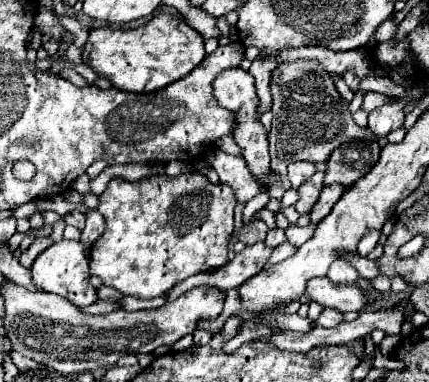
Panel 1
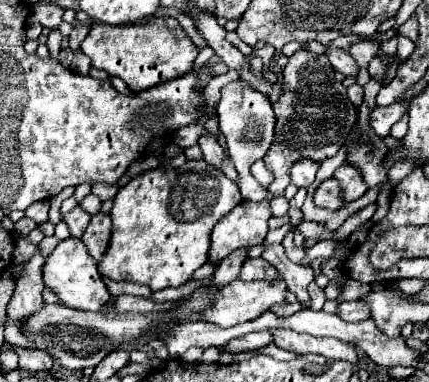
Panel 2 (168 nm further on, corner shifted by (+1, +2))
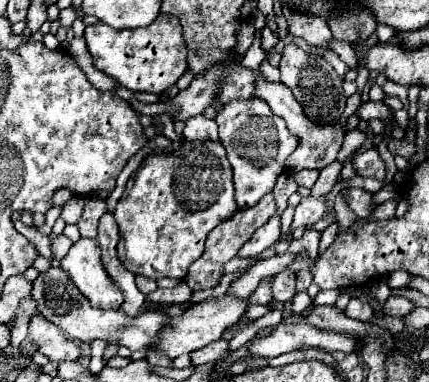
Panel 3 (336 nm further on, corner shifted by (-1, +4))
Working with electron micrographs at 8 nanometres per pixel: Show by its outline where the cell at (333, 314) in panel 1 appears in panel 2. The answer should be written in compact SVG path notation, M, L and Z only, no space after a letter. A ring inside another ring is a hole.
M343 301L339 303L339 309L337 309L339 317L343 321L363 321L363 319L369 319L369 307L361 301Z

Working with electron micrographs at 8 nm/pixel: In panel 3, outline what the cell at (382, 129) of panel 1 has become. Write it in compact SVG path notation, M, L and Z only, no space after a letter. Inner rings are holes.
M365 101L357 107L355 115L363 121L369 121L369 119L383 119L391 125L391 119L389 119L389 113L391 109L385 105L385 103L375 103L375 101Z

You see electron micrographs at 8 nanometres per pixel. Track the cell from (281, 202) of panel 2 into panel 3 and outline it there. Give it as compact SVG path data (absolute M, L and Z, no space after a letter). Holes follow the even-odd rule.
M273 215L263 227L259 227L253 237L243 245L243 249L239 251L239 257L255 257L261 251L265 251L267 247L271 247L275 241L279 241L281 235L281 223L279 217Z

